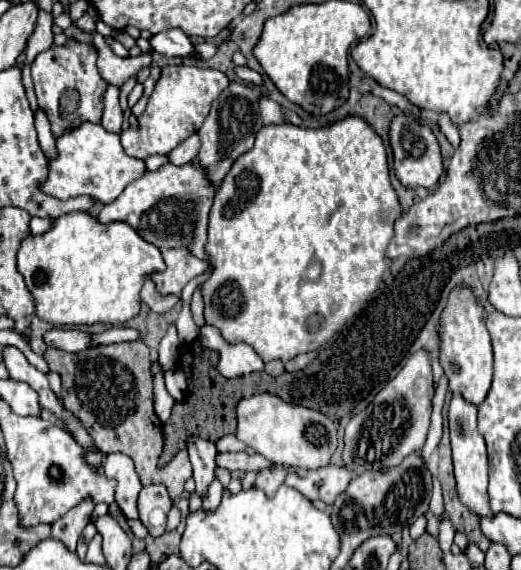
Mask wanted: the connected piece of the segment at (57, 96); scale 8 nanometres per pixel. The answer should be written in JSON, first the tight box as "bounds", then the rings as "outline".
{"bounds":[32,40,108,138],"outline":[[[68,40],[66,46],[52,46],[50,50],[38,54],[32,62],[32,82],[38,106],[46,112],[54,138],[72,132],[82,122],[100,122],[104,108],[102,98],[108,84],[98,74],[94,46]]]}

